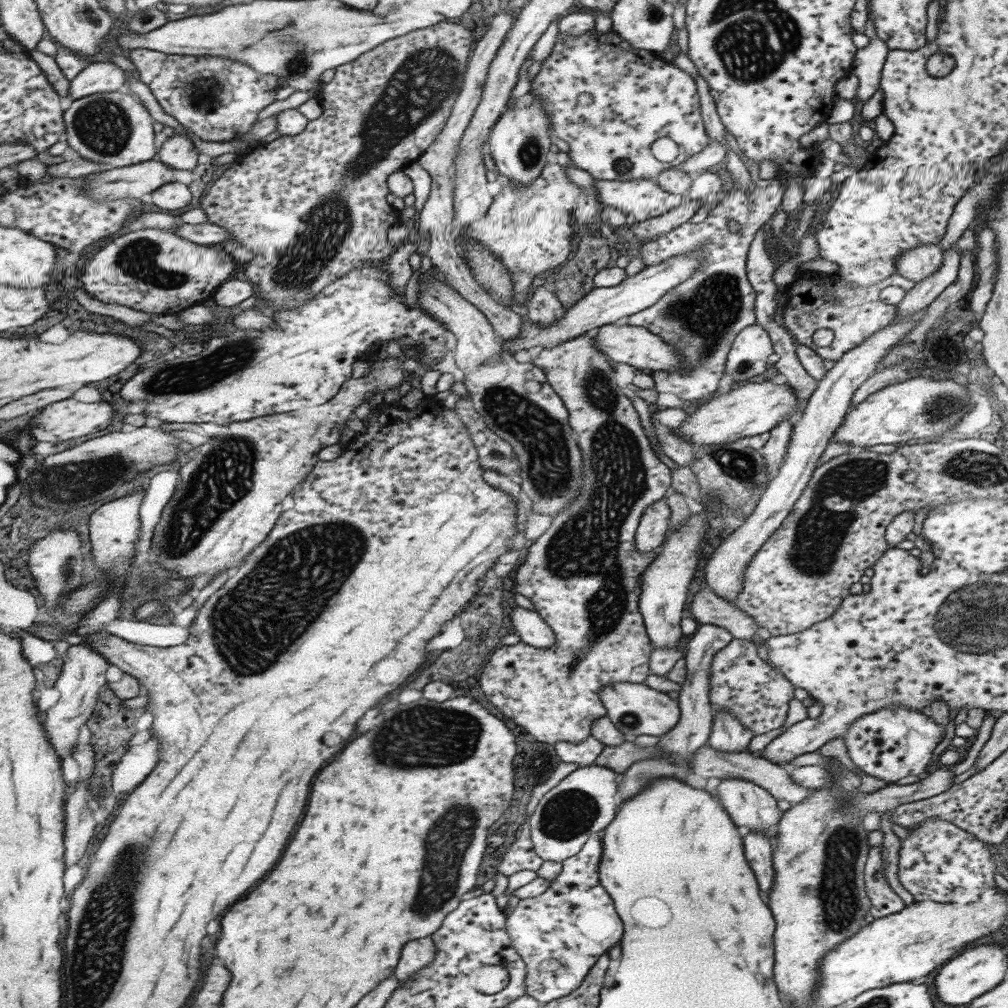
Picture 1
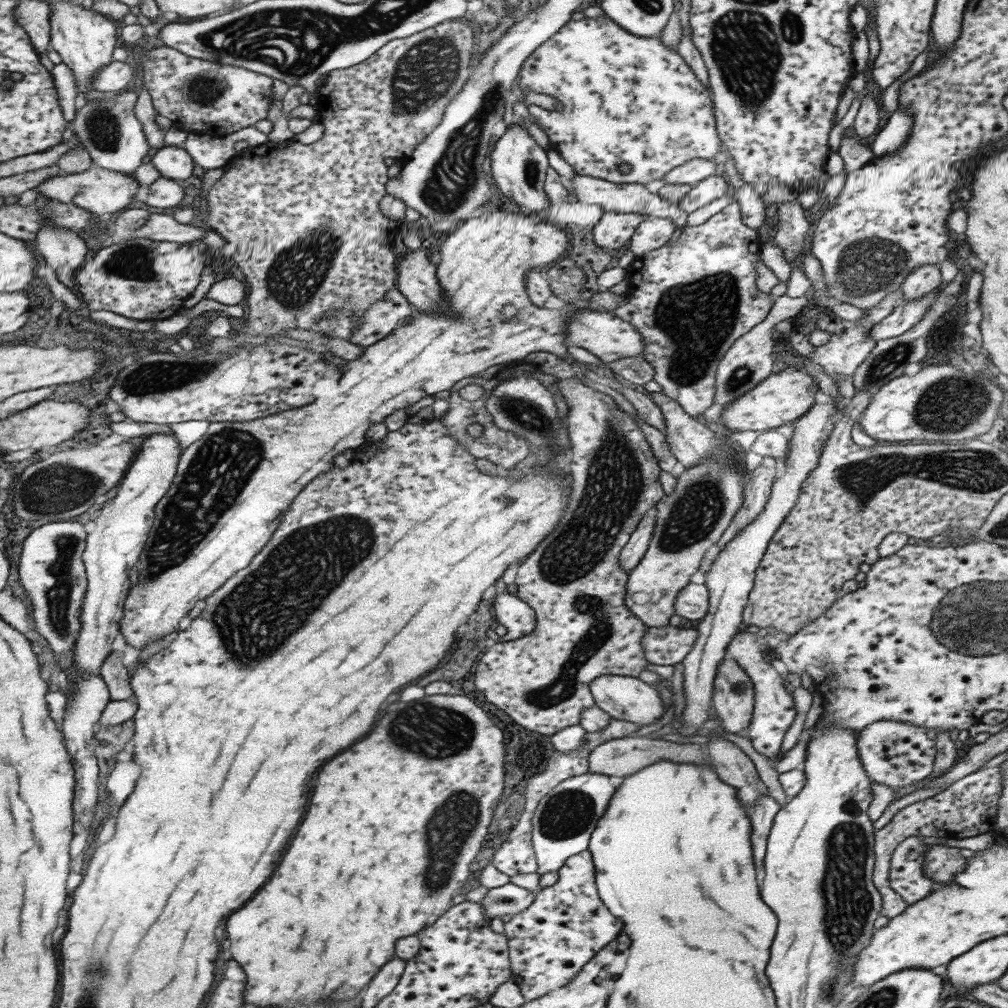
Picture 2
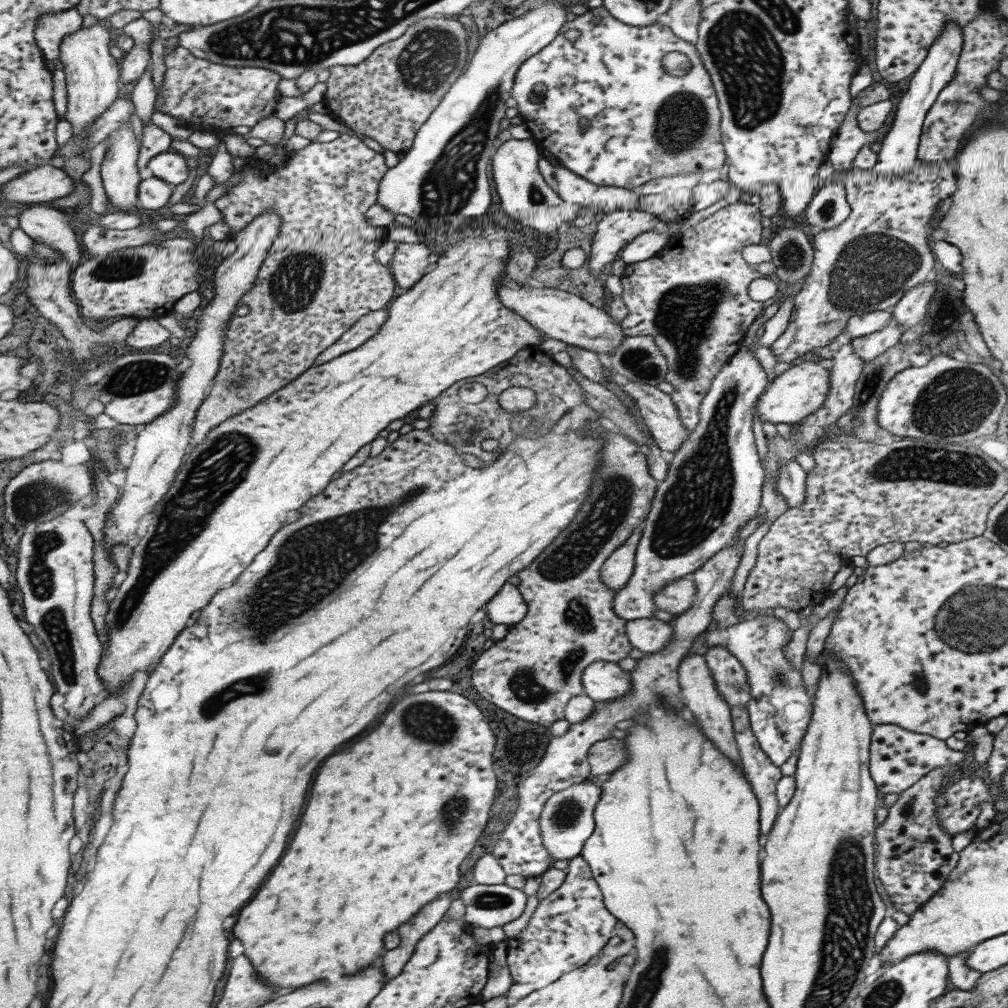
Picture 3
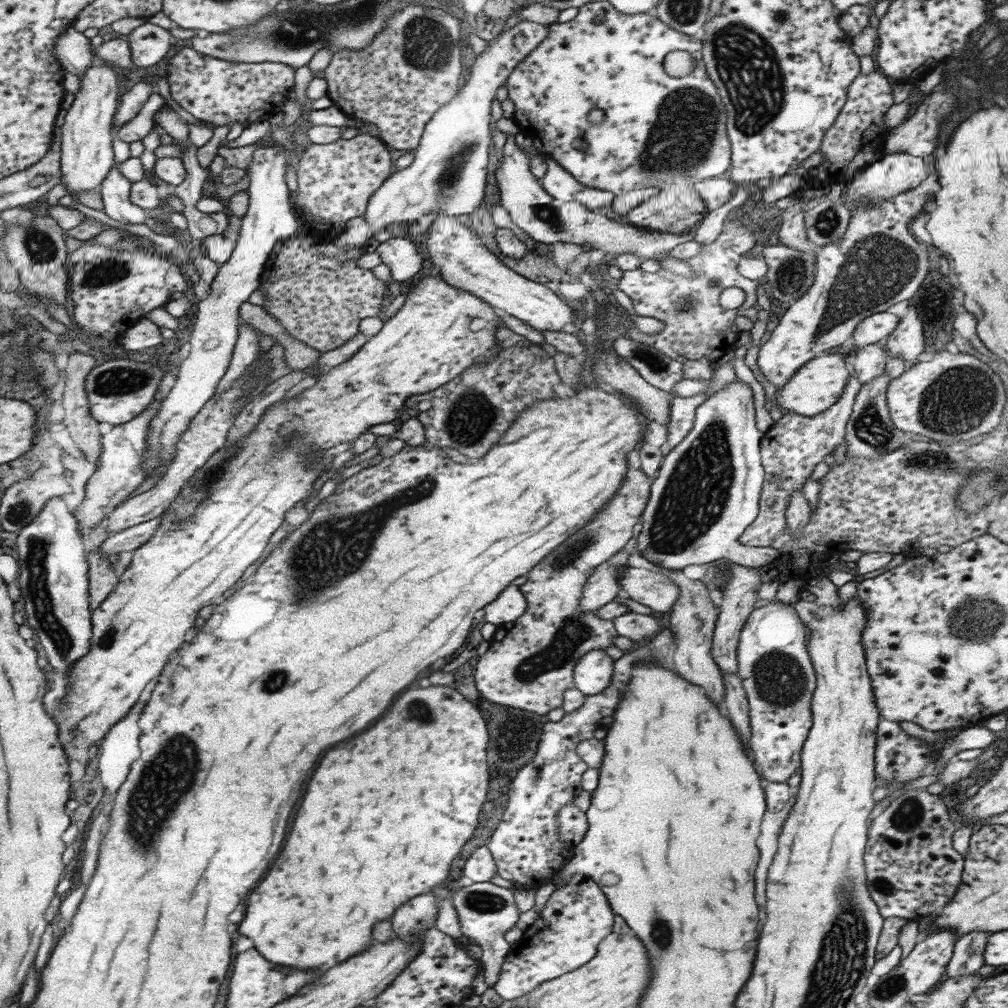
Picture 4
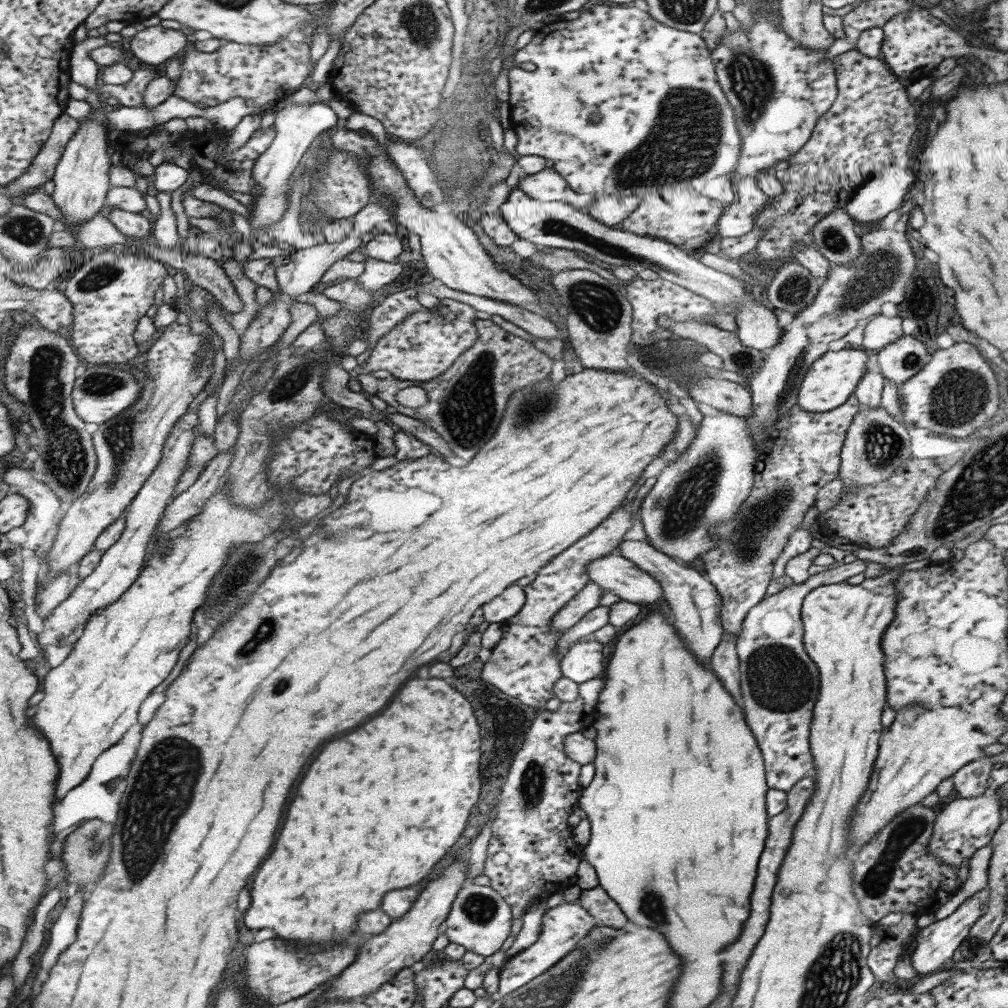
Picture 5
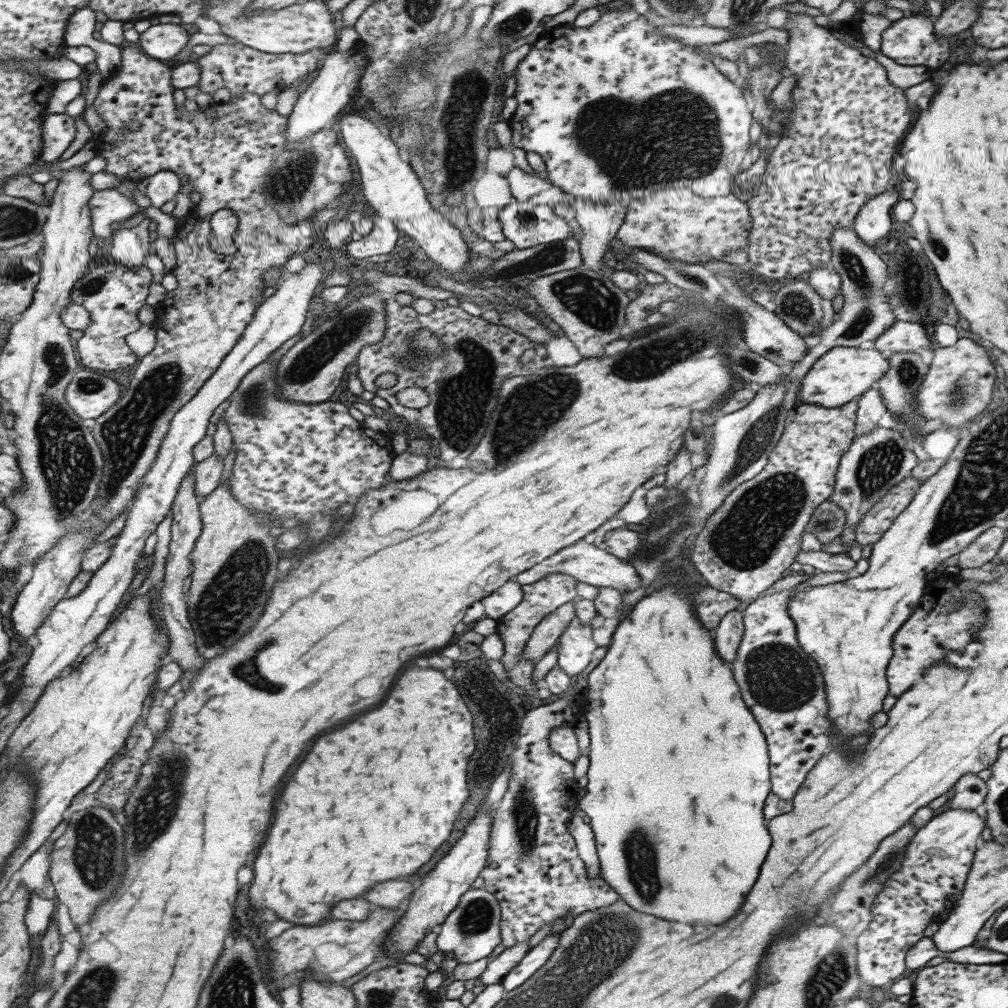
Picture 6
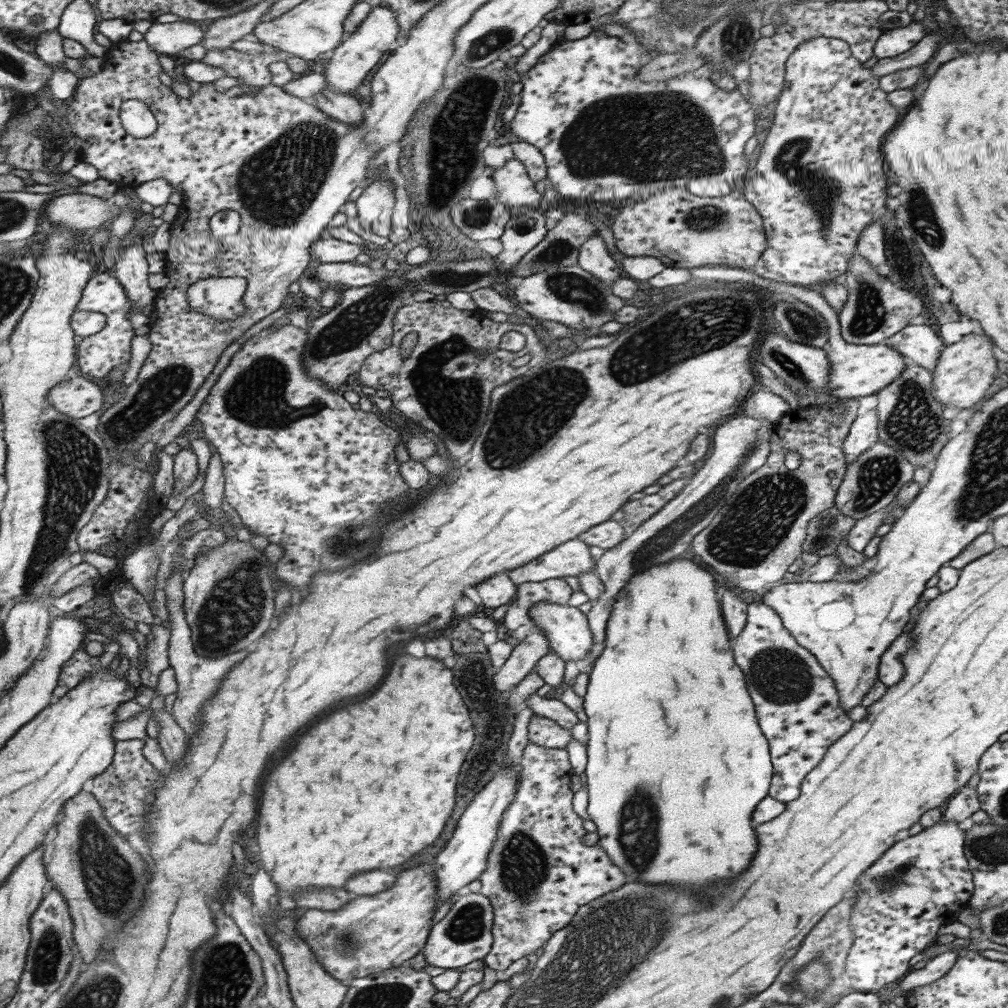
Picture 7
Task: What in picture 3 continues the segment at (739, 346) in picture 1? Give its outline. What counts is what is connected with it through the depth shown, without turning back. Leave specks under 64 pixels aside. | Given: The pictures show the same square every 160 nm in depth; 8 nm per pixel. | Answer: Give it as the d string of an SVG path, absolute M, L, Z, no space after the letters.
M740 345L737 352L719 369L712 378L709 391L698 406L699 422L687 438L673 452L665 478L657 483L649 512L643 522L643 530L634 552L634 569L628 581L615 592L612 600L613 612L626 621L648 619L656 610L652 596L672 580L695 572L708 558L722 548L736 542L737 533L750 518L758 512L761 498L763 469L759 463L757 448L753 443L751 420L754 406L767 386L767 377L747 351L747 345Z

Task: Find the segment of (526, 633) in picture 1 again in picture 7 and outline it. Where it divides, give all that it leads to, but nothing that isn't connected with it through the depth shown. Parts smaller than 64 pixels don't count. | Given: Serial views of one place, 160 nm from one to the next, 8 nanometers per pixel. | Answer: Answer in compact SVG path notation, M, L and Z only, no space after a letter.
M506 572L490 576L474 586L486 613L501 604L505 604L516 594L516 586L506 575Z

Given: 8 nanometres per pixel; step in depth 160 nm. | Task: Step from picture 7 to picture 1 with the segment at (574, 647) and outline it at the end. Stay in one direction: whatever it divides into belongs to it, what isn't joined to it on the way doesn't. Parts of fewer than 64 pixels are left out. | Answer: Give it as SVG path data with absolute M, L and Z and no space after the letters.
M613 683L600 690L600 701L605 707L607 718L626 741L633 741L639 735L660 737L669 732L679 718L678 701L666 693L655 691L644 683Z

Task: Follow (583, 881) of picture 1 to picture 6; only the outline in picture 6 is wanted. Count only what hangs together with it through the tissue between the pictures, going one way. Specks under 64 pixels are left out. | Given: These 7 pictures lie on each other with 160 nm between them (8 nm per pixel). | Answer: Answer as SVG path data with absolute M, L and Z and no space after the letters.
M558 933L544 937L535 947L531 947L523 958L500 980L504 992L509 992L523 984L540 966L547 962L548 956L558 943Z

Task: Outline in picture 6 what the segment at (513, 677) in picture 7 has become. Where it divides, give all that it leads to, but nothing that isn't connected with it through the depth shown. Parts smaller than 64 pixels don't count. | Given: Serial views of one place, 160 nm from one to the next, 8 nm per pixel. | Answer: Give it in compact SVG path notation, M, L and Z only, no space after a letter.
M573 601L562 604L533 627L528 640L525 641L524 650L520 652L524 660L536 661L551 647L556 646L560 632L575 618Z

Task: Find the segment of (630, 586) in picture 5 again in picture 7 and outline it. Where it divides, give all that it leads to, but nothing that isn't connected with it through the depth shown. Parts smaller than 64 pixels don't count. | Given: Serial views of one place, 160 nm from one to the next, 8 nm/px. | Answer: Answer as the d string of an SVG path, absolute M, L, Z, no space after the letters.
M579 539L566 540L538 558L506 572L511 582L518 584L539 582L551 578L577 576L593 571L595 558L589 555L589 546Z

